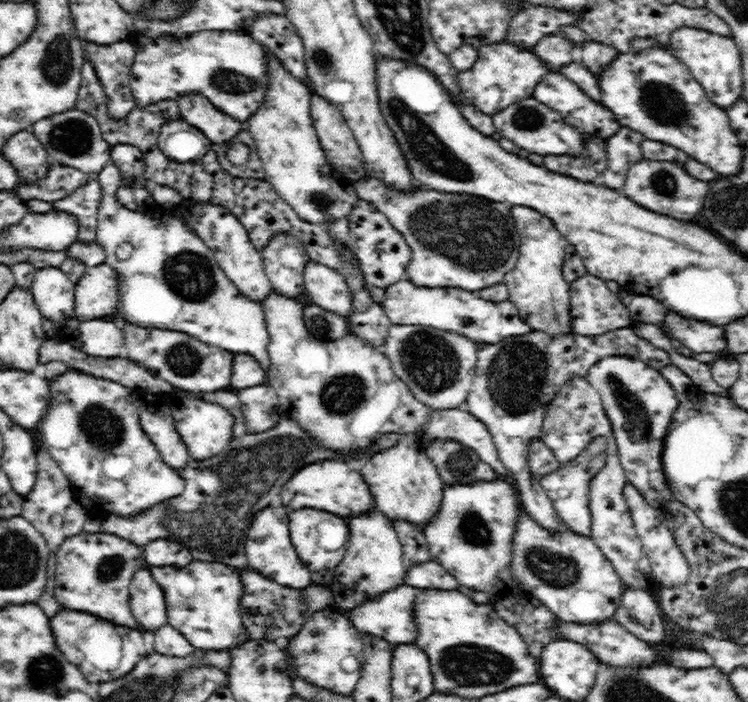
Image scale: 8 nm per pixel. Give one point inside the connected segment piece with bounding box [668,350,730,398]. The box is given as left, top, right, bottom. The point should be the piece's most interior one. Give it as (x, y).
(701, 375)

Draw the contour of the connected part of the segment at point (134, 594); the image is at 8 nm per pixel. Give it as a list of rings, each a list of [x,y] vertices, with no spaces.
[[[148,568],[134,574],[130,590],[132,615],[145,633],[153,633],[167,624],[165,593]]]

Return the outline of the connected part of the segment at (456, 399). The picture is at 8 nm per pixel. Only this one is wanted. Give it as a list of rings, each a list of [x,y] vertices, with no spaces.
[[[392,325],[382,350],[391,360],[396,376],[408,385],[416,398],[435,411],[457,408],[466,400],[476,374],[477,344],[456,331],[431,326]]]

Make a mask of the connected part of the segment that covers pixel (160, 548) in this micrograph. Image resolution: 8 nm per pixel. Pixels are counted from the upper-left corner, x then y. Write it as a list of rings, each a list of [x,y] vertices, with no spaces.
[[[155,540],[144,545],[148,566],[186,567],[193,560],[187,547],[168,540]]]

